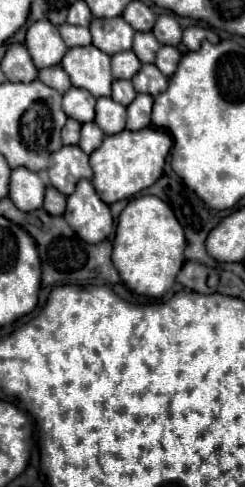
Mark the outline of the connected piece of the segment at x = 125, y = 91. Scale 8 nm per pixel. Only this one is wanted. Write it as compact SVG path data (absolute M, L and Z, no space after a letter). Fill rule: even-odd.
M126 79L114 81L114 85L112 85L112 99L114 101L128 107L130 101L134 101L134 97L136 97L136 91L132 87L132 81L126 81Z

